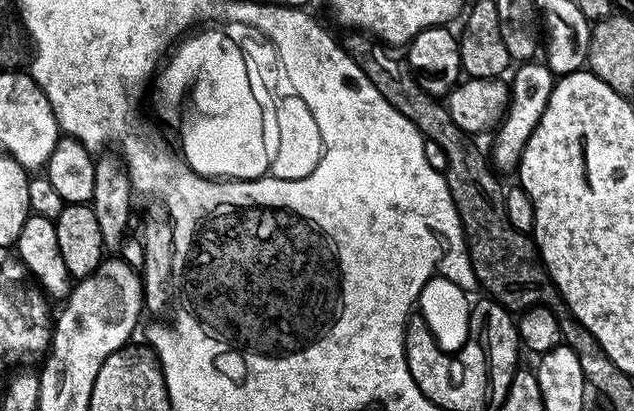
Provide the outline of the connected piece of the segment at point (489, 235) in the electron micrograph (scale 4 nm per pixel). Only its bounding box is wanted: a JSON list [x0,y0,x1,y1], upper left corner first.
[343,32,570,318]

